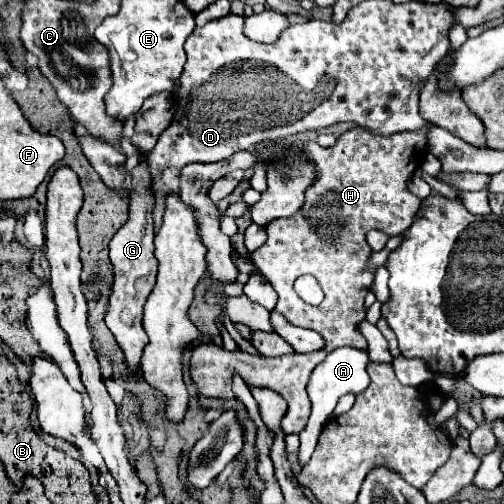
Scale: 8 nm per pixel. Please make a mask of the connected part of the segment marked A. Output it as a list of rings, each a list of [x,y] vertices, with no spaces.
[[[343,346],[343,348],[335,348],[331,350],[325,360],[321,364],[317,364],[317,368],[313,370],[311,374],[311,380],[309,380],[309,386],[307,386],[307,392],[309,392],[309,398],[313,402],[313,412],[311,412],[311,418],[309,418],[309,424],[307,428],[299,434],[301,436],[301,446],[299,446],[299,462],[307,462],[307,458],[313,454],[315,446],[317,446],[317,440],[319,440],[319,434],[321,434],[321,428],[325,424],[325,418],[335,410],[335,404],[337,400],[347,394],[347,392],[353,392],[353,394],[359,394],[361,390],[367,388],[367,362],[369,362],[369,352],[367,350],[359,350],[359,348],[351,348],[351,346]]]

